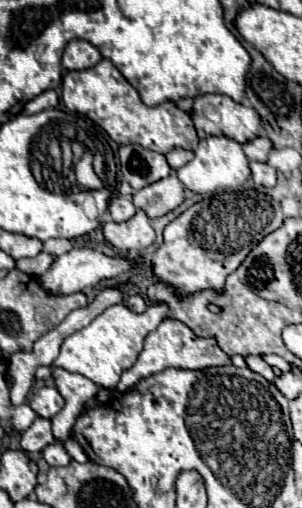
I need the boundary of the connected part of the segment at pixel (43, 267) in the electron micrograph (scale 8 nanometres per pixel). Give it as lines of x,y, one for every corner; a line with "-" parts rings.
40,252
40,254
34,256
34,258
20,258
20,260
16,262
16,270
22,270
22,272
26,272
26,274
30,274
30,276
38,276
38,274
44,274
44,272
50,268
52,260
54,260
52,254

